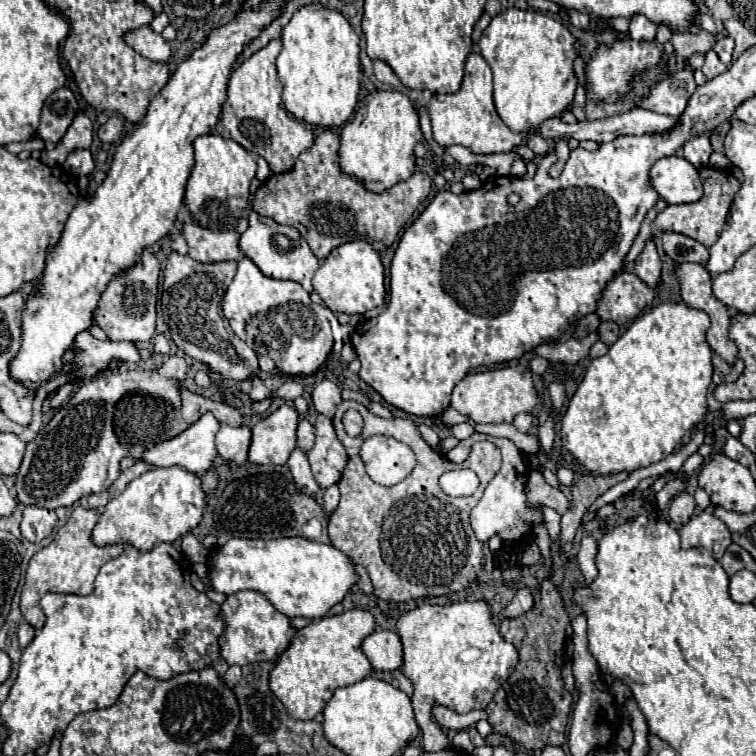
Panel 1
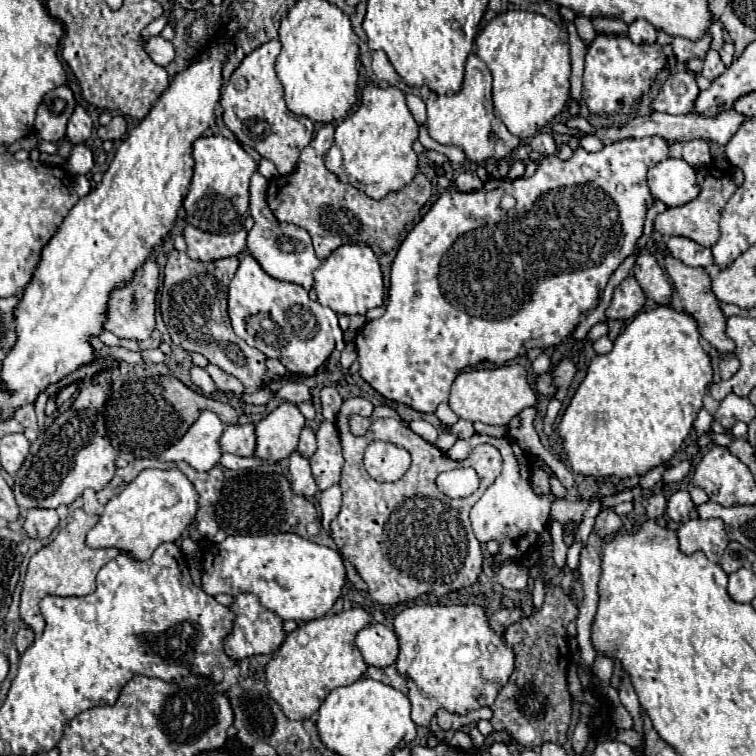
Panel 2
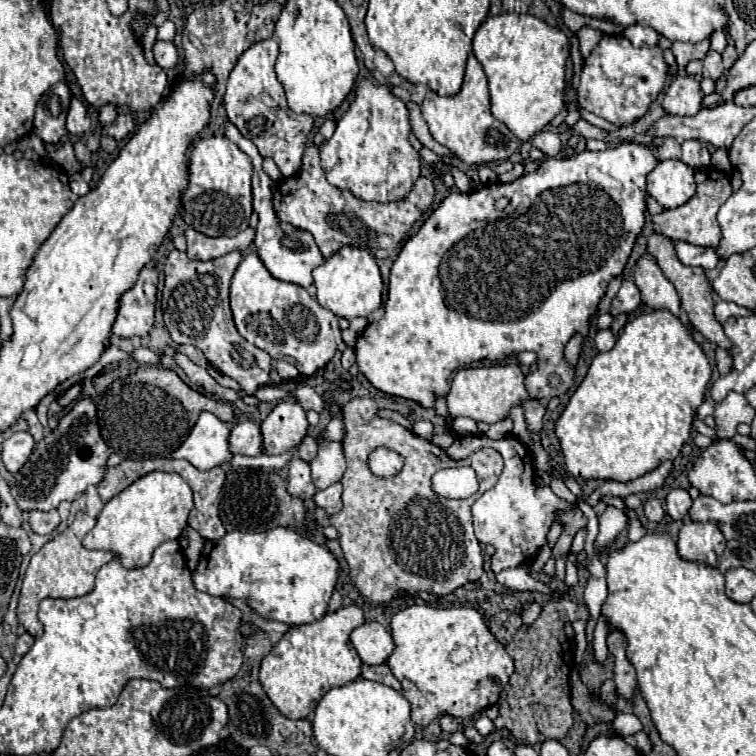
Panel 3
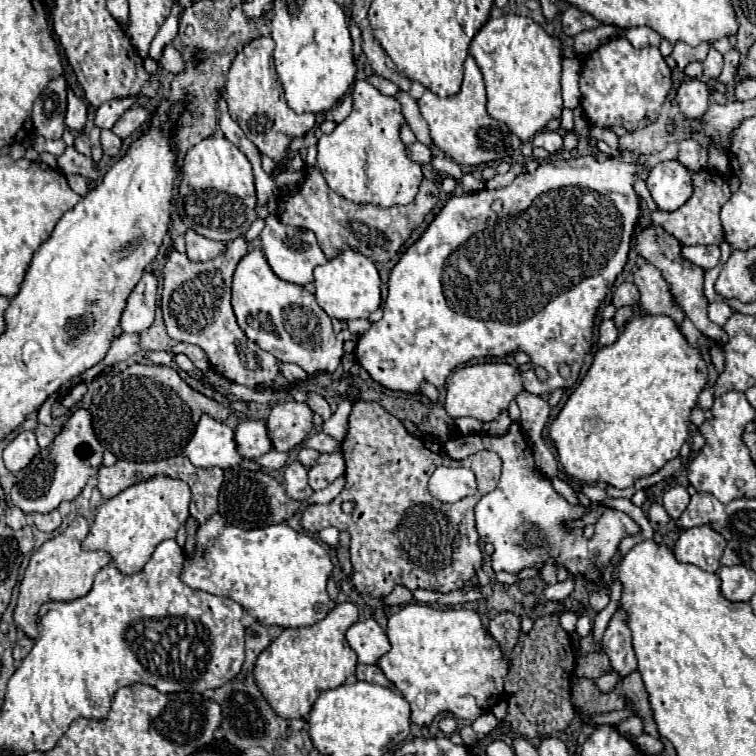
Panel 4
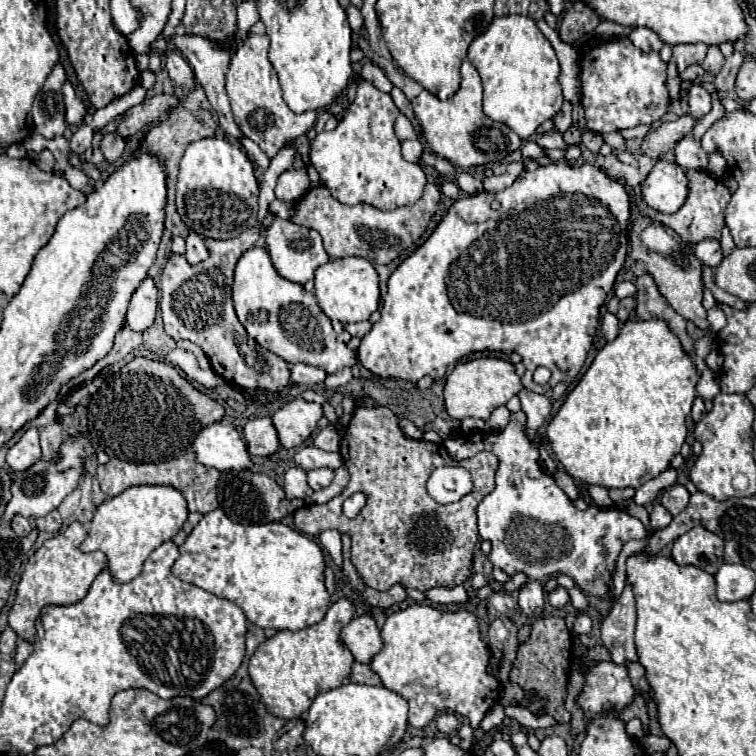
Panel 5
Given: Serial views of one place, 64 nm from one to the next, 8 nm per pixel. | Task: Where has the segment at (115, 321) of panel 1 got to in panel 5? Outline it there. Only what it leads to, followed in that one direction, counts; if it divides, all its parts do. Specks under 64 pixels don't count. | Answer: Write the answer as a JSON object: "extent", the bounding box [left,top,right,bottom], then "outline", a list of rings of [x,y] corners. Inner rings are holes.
{"extent":[126,276,158,332],"outline":[[[148,276],[142,280],[138,290],[132,294],[128,312],[126,312],[126,326],[136,332],[144,332],[154,324],[154,314],[158,306],[158,288],[154,280]]]}

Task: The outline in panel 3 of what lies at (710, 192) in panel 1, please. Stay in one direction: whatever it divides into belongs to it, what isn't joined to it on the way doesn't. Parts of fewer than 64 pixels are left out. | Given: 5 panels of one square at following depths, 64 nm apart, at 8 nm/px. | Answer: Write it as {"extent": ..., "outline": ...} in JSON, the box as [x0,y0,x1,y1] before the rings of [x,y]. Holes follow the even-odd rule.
{"extent":[652,168,732,248],"outline":[[[706,168],[695,171],[694,179],[696,182],[696,196],[692,200],[688,200],[686,204],[674,208],[674,210],[664,210],[662,214],[656,214],[652,218],[654,224],[654,232],[668,236],[670,240],[684,240],[696,246],[712,246],[716,248],[720,242],[720,228],[716,222],[716,214],[718,208],[730,198],[732,194],[732,186],[730,180],[724,172],[716,170],[716,168]]]}

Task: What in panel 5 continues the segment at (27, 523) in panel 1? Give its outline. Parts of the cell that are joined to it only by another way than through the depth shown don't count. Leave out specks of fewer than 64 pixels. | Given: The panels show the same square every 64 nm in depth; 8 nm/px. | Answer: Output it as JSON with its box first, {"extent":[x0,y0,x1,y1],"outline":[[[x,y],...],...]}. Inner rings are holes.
{"extent":[36,510,62,532],"outline":[[[52,510],[50,514],[42,516],[42,518],[36,518],[36,528],[38,530],[44,530],[44,532],[58,532],[60,526],[62,526],[62,518],[58,514],[58,510]]]}

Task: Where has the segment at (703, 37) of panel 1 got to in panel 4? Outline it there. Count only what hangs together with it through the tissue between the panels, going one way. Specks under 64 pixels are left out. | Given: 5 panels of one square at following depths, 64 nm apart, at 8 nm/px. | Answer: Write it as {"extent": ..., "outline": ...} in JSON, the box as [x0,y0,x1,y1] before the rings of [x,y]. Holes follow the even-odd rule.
{"extent":[672,42,710,70],"outline":[[[678,42],[678,44],[674,44],[672,58],[676,60],[678,68],[680,68],[680,70],[684,70],[684,68],[686,68],[686,64],[690,64],[690,62],[694,62],[694,60],[702,62],[702,60],[706,58],[708,50],[710,50],[710,44],[708,44],[708,42],[702,42],[702,44],[698,44],[698,46],[690,46],[690,44]]]}

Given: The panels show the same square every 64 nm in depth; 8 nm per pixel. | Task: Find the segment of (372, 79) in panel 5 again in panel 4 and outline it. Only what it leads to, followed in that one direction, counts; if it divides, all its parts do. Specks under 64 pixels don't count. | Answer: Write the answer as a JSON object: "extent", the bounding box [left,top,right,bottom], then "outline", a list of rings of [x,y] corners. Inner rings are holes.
{"extent":[368,74,400,96],"outline":[[[372,74],[368,80],[370,80],[378,90],[382,90],[386,96],[396,96],[396,94],[400,92],[400,86],[398,86],[398,84],[394,84],[394,82],[390,82],[390,80],[384,80],[384,78],[376,76],[376,74]]]}

